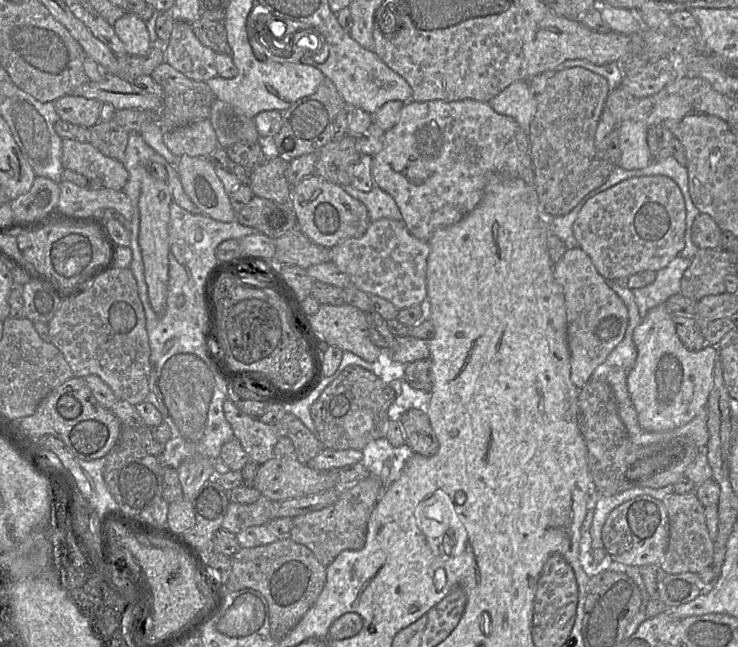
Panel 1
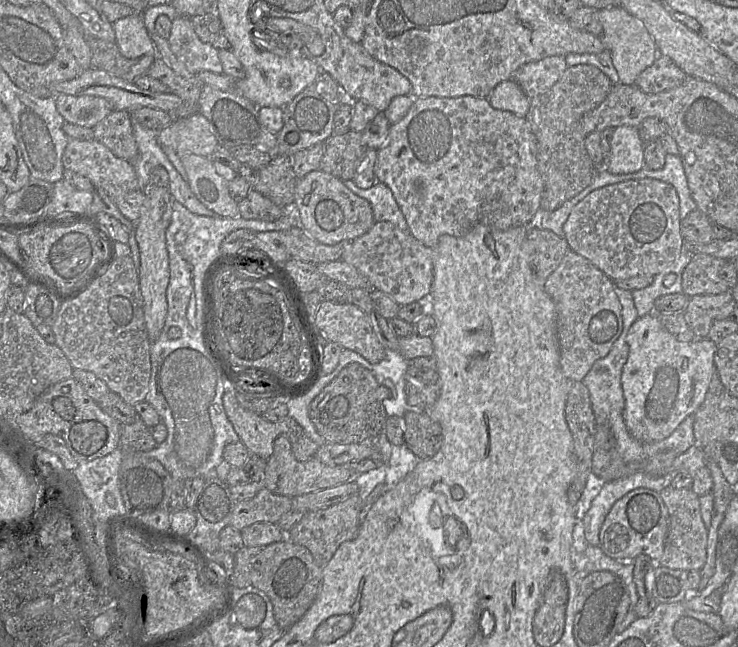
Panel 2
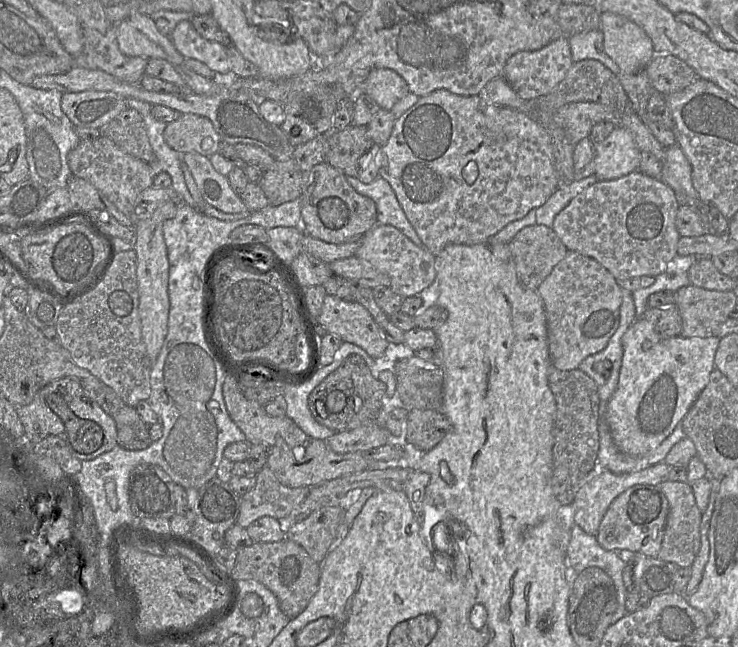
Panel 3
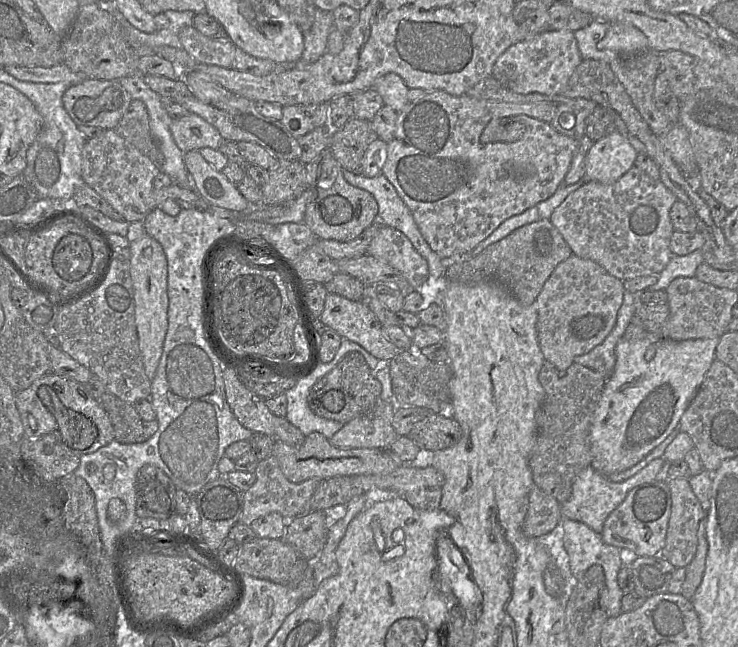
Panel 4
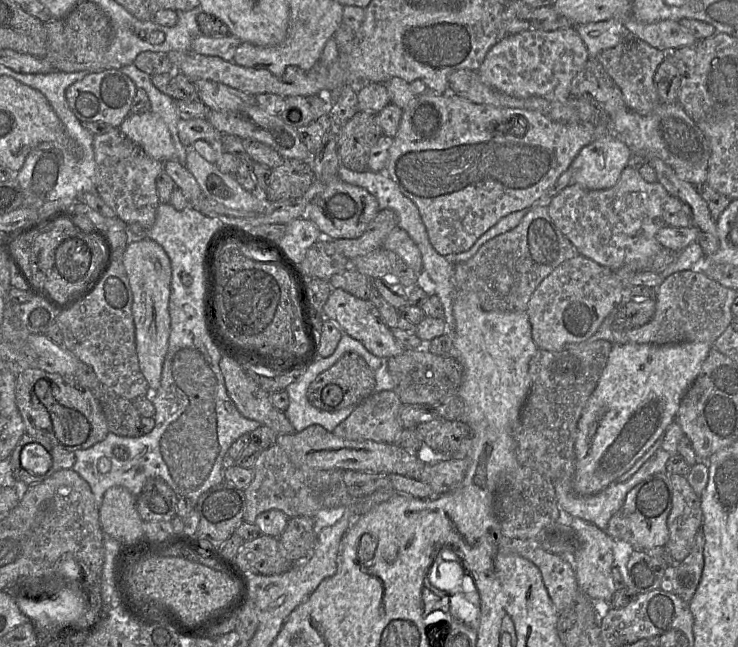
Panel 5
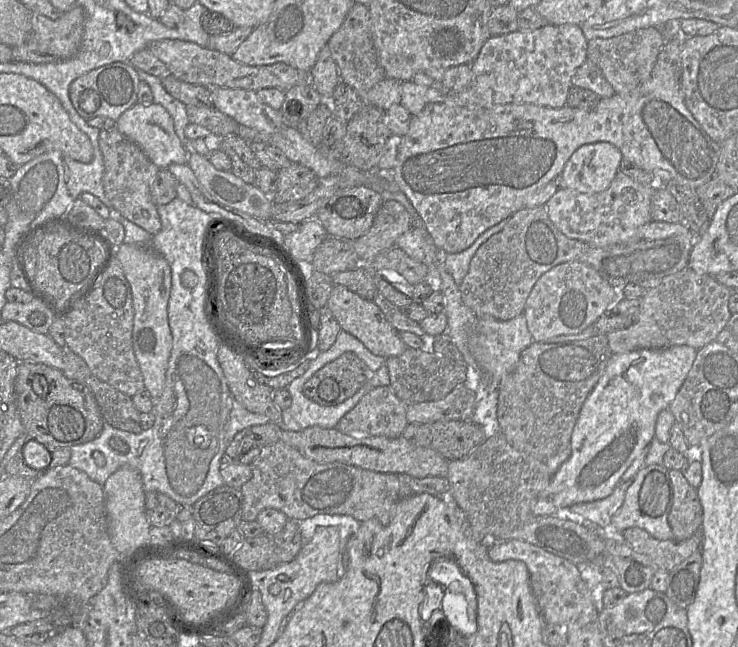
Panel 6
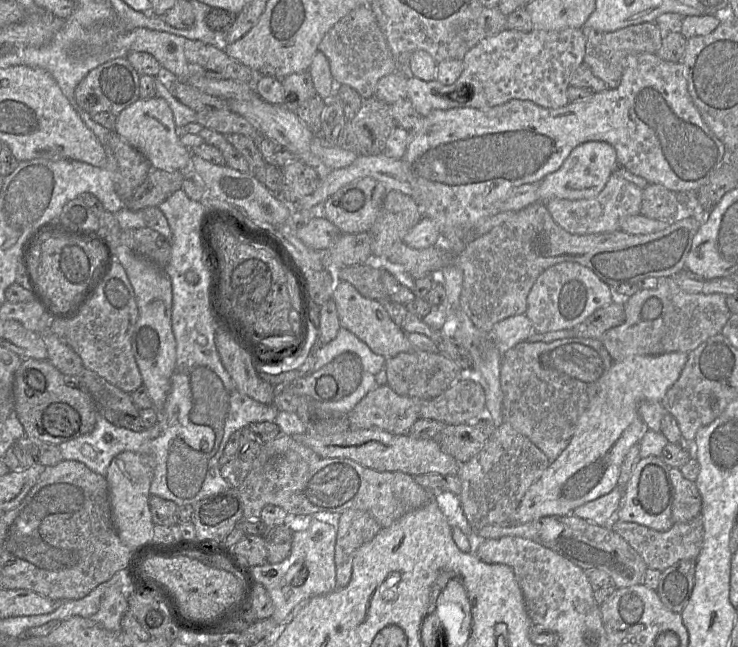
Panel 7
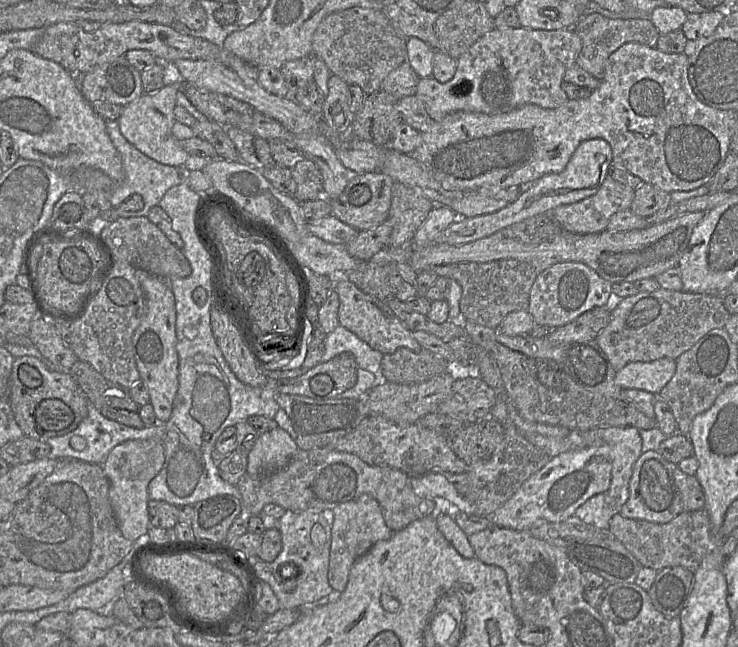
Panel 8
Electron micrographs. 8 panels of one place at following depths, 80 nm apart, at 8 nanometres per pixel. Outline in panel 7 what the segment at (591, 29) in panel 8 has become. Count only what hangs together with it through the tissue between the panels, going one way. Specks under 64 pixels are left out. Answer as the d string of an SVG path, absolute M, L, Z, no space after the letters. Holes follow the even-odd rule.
M644 22L613 32L584 30L586 49L583 63L588 65L593 74L605 82L610 89L617 88L628 66L628 57L640 53L656 54L665 36L655 22Z

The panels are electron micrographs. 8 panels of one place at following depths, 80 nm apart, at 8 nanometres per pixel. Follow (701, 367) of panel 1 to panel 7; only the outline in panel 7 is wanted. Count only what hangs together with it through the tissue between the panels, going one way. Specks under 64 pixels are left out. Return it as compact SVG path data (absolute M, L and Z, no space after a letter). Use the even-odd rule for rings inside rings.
M670 352L655 356L636 355L613 361L605 376L605 382L598 388L596 395L580 416L568 446L523 496L515 514L515 521L528 523L549 515L569 515L575 508L611 492L618 484L620 468L626 454L632 446L639 444L648 431L647 425L638 413L640 402L661 402L667 390L679 378L687 358L688 353Z

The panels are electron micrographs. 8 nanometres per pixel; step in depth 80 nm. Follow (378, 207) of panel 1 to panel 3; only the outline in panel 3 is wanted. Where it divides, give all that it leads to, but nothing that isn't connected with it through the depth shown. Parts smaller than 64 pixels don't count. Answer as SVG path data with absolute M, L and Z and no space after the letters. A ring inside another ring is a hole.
M346 176L346 179L359 194L374 201L377 208L377 224L394 226L415 245L424 247L423 242L407 219L394 190L385 179L378 176L368 184L353 176Z

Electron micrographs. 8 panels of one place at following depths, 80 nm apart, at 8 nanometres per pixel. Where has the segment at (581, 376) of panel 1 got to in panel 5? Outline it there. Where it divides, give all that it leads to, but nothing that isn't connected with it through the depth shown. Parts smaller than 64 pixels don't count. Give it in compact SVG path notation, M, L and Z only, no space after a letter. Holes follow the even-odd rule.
M583 256L561 263L542 280L528 303L526 312L537 347L559 352L568 344L588 340L602 322L624 303L626 286L613 270Z

